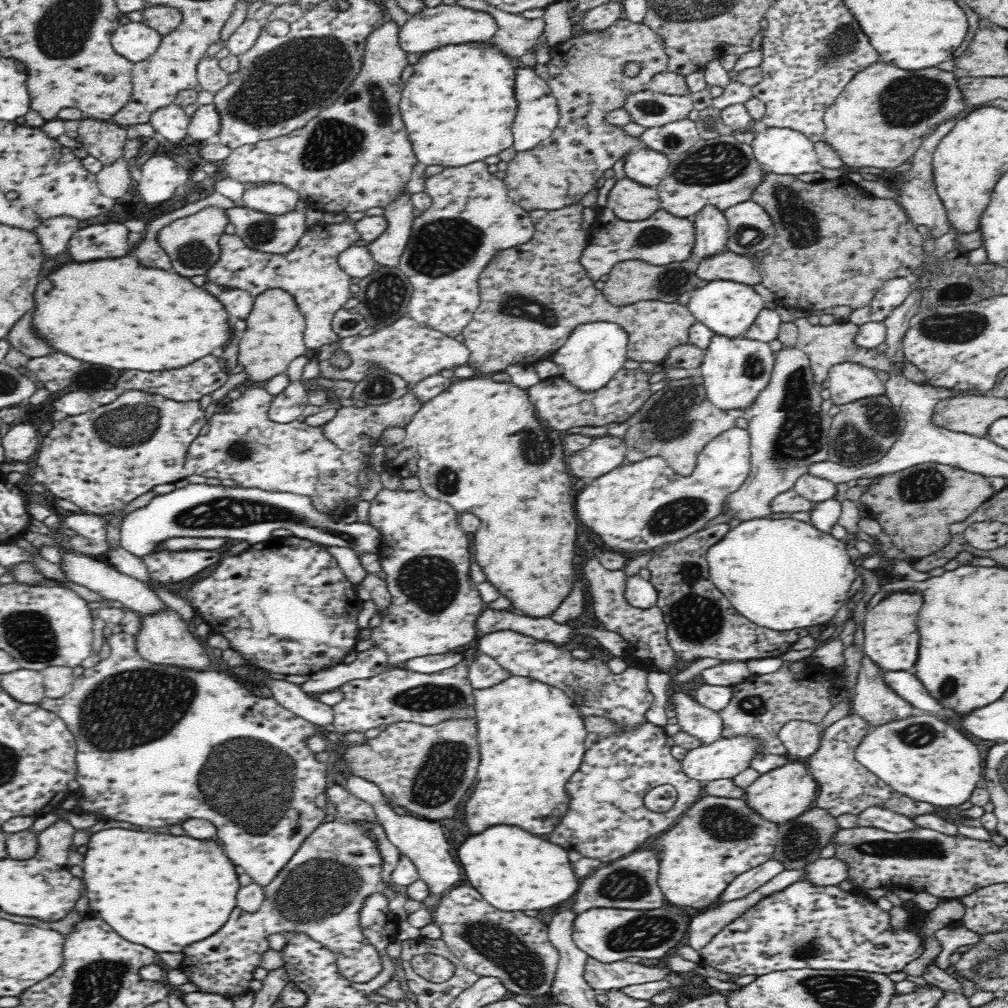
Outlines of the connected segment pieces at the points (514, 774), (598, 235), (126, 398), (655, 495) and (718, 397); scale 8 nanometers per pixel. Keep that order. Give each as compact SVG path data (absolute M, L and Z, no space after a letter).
M510 675L506 680L490 686L490 688L475 689L472 693L474 693L474 699L476 699L473 716L477 726L480 752L482 752L482 764L480 764L480 770L478 770L478 784L476 784L472 796L466 802L466 808L464 808L470 830L472 832L482 832L484 828L490 828L494 824L514 824L514 826L526 828L526 832L534 832L534 834L548 834L548 832L552 832L554 826L558 824L558 820L562 820L562 816L564 816L564 812L567 810L564 784L578 770L584 756L587 730L584 724L584 717L579 713L578 705L562 689L520 675Z
M605 207L588 231L587 246L582 252L580 262L588 276L597 281L604 274L608 274L614 264L623 260L643 260L654 266L682 263L690 258L694 244L695 232L690 220L682 220L670 216L664 210L658 210L646 220L627 221L618 218L614 211Z
M139 391L120 392L116 402L96 406L92 412L55 422L54 429L39 445L36 466L30 476L33 482L43 484L51 498L70 500L78 506L80 513L109 515L134 498L150 492L154 486L186 478L184 464L188 461L190 444L205 426L205 412L200 410L200 402L180 403Z
M737 427L716 436L703 448L696 468L688 476L678 476L662 458L646 458L630 466L620 466L586 484L576 496L576 516L600 538L604 548L616 553L648 553L689 538L726 511L728 496L748 478L749 436L748 430Z
M714 333L705 348L700 365L703 385L710 400L718 409L745 409L766 388L774 366L774 355L768 343L750 337L730 337Z

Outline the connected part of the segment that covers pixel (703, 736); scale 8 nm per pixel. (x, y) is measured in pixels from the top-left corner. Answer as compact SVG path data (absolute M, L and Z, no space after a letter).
M683 693L672 696L672 703L677 706L675 711L681 730L697 738L702 745L712 744L724 737L723 722L718 712Z

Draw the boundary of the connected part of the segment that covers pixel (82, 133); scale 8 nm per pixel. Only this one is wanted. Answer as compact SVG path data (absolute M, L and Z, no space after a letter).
M88 116L79 120L77 132L79 141L87 153L101 160L104 165L120 159L128 142L126 127Z

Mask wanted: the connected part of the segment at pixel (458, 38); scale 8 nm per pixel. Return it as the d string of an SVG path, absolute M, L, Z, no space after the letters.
M438 5L434 8L424 6L416 14L399 26L398 45L408 55L424 54L435 49L454 44L468 44L488 41L496 34L498 23L485 12L478 12L462 6Z

